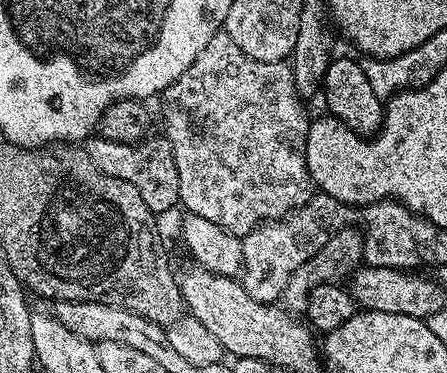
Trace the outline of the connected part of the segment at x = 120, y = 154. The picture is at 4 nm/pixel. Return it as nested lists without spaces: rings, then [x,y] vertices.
[[[100,138],[93,139],[88,141],[87,151],[91,162],[95,162],[95,166],[99,166],[99,170],[104,176],[131,182],[131,186],[135,186],[135,190],[139,190],[139,194],[143,194],[143,202],[147,202],[147,206],[154,214],[169,212],[173,207],[175,209],[178,207],[181,199],[179,170],[175,170],[175,154],[171,154],[168,140],[146,138],[137,144],[128,144]]]

